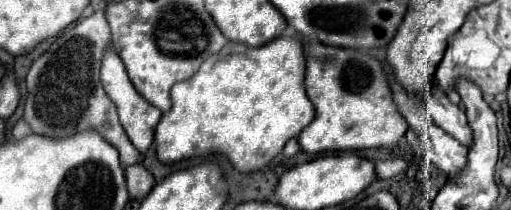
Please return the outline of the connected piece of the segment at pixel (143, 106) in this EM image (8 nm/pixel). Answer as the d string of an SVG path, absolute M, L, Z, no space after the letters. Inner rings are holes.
M109 45L103 53L103 59L101 59L101 85L105 89L105 93L113 99L115 107L117 107L117 113L119 113L119 121L127 133L127 137L131 139L131 143L141 151L145 153L149 149L149 145L153 143L153 135L155 135L155 127L161 119L161 111L153 105L149 105L149 101L145 101L137 89L133 89L133 83L129 81L127 73L125 73L125 65L121 61L121 57L117 55L117 51L113 49L113 45Z

